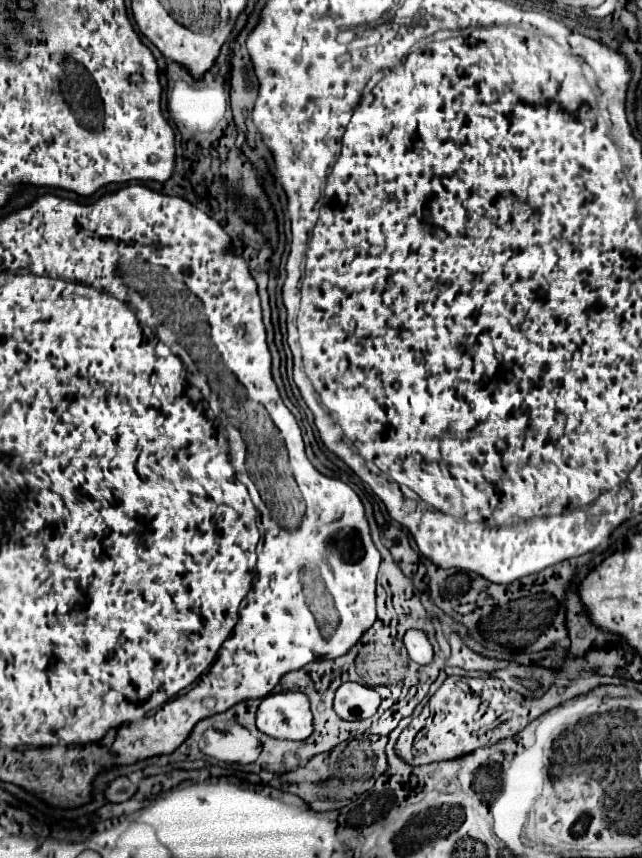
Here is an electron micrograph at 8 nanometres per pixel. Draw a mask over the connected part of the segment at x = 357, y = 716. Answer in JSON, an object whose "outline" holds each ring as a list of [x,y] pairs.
{"outline":[[[345,682],[335,692],[333,707],[341,720],[361,720],[377,712],[379,694],[373,688]]]}

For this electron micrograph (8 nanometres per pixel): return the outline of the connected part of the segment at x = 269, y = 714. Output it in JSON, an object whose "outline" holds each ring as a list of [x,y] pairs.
{"outline":[[[303,692],[269,694],[257,710],[257,728],[273,738],[307,740],[313,734],[313,716]]]}

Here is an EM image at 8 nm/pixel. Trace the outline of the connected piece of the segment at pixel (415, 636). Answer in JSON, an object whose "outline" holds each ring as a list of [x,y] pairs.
{"outline":[[[407,632],[405,646],[417,664],[429,664],[433,660],[433,648],[423,632]]]}

